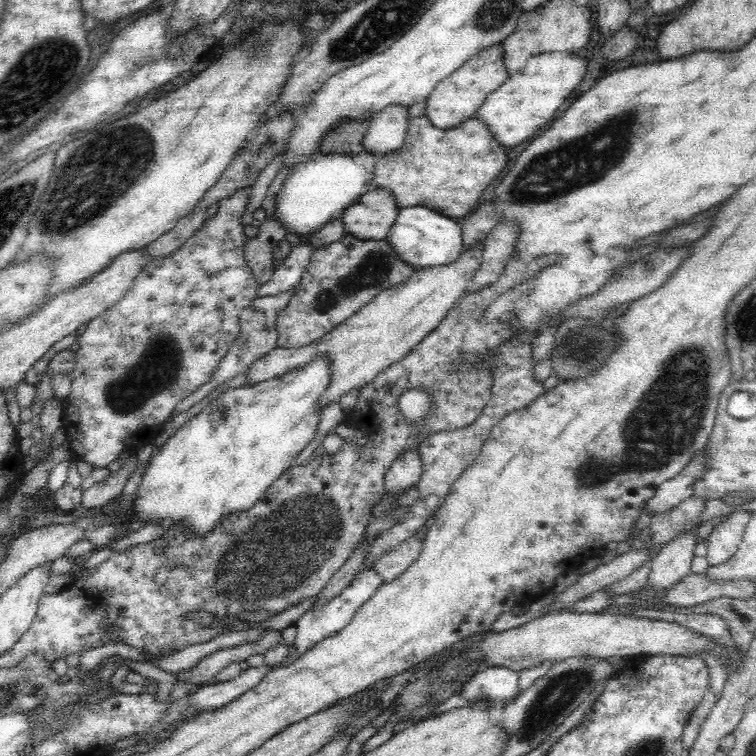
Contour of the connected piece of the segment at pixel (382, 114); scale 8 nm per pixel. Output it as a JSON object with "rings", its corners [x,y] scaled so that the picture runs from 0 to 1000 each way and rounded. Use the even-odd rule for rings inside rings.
{"rings":[[[517,138],[488,157],[479,185],[481,201],[499,209],[529,197],[540,175],[540,142]]]}

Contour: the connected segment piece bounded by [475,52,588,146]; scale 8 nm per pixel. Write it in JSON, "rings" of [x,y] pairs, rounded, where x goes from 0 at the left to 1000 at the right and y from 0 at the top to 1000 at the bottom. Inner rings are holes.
{"rings":[[[725,69],[702,74],[693,90],[673,101],[661,116],[642,130],[628,153],[646,164],[648,175],[664,193],[683,193],[704,183],[733,159],[743,135],[772,106],[775,85],[775,79],[765,77],[759,70]]]}

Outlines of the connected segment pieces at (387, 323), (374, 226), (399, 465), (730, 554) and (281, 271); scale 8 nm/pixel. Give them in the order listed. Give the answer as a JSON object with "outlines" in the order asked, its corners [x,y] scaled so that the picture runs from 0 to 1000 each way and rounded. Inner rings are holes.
{"outlines":[[[[632,319],[622,328],[611,332],[611,336],[595,349],[582,351],[579,353],[563,353],[546,361],[533,373],[515,381],[500,389],[497,394],[481,402],[471,415],[460,419],[450,431],[437,437],[431,444],[413,451],[399,460],[361,460],[351,470],[340,474],[325,489],[328,508],[348,507],[351,503],[364,501],[365,499],[378,496],[385,489],[401,485],[415,475],[434,475],[435,489],[439,491],[434,503],[434,513],[423,521],[418,532],[418,544],[427,542],[438,532],[447,532],[454,521],[458,521],[466,513],[481,512],[497,496],[501,496],[508,488],[517,481],[532,476],[545,462],[561,450],[569,439],[577,435],[577,431],[587,423],[587,419],[597,411],[597,407],[615,389],[622,370],[624,370],[630,357],[635,354],[638,331],[640,319]]],[[[497,249],[454,280],[455,307],[476,317],[511,316],[526,279],[519,253]]],[[[553,595],[534,597],[509,624],[508,652],[512,656],[529,656],[529,652],[542,648],[542,643],[553,640],[557,627],[558,610]]],[[[971,675],[966,683],[958,685],[952,696],[944,698],[944,704],[934,712],[934,739],[939,750],[959,746],[974,734],[992,688],[992,677]]],[[[399,316],[394,325],[385,327],[384,335],[372,345],[372,351],[362,357],[357,370],[343,377],[340,393],[356,396],[370,388],[389,389],[397,369],[405,360],[414,329],[405,320],[405,316]]]]}

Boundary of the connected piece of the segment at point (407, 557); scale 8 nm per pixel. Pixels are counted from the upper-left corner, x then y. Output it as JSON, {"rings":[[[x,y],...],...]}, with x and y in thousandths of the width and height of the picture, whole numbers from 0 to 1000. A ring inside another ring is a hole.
{"rings":[[[553,712],[532,716],[505,735],[495,747],[493,754],[508,771],[517,771],[534,761],[540,751],[550,743],[558,730],[558,717]]]}

